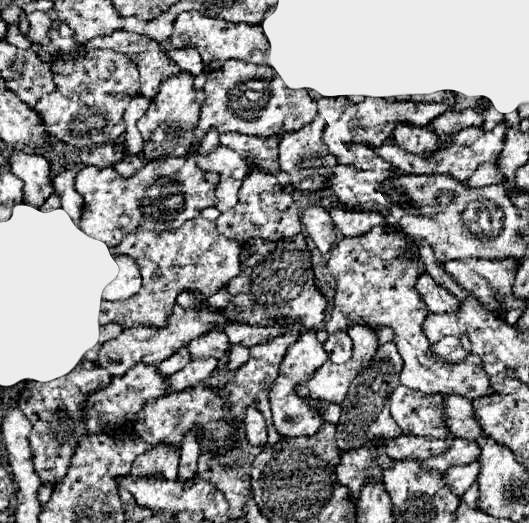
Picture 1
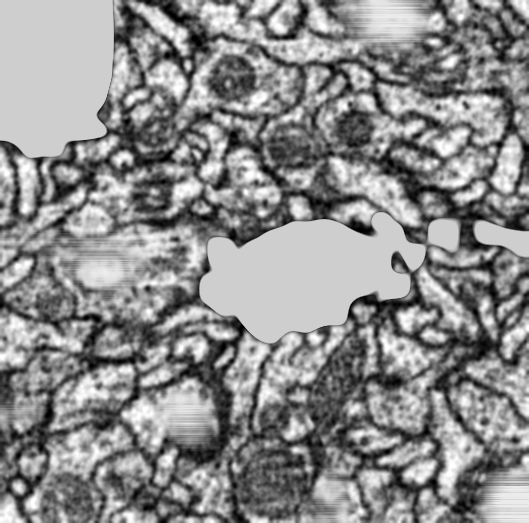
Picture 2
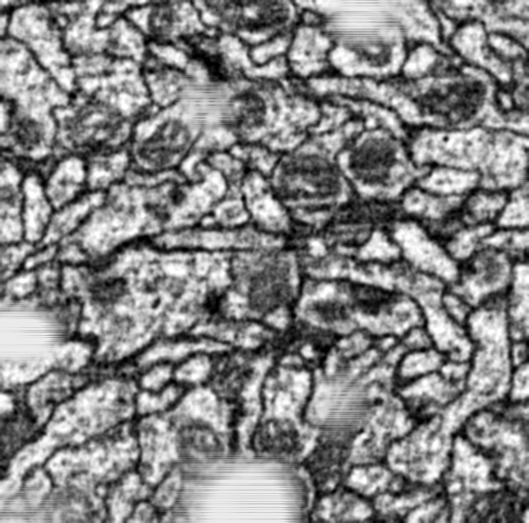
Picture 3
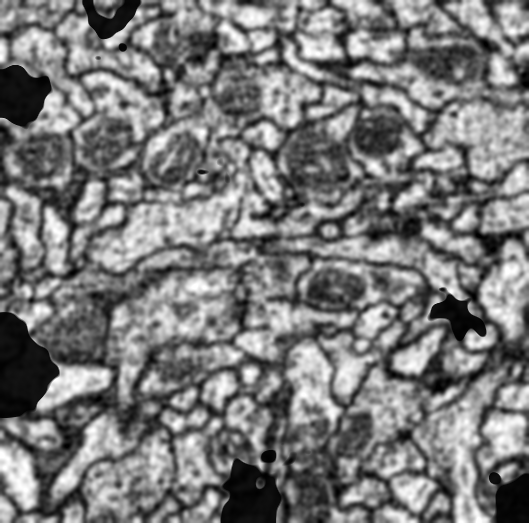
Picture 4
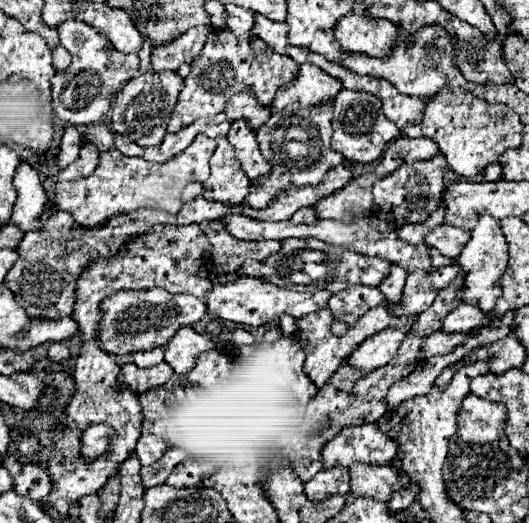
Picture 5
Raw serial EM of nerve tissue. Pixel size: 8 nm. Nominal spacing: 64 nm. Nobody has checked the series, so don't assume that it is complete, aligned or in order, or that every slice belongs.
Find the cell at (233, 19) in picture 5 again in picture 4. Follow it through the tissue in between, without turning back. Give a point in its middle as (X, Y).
(262, 39)

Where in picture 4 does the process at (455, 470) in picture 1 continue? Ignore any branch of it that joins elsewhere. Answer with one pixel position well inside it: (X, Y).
(441, 502)

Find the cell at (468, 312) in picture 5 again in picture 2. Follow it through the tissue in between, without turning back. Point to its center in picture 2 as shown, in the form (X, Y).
(430, 336)

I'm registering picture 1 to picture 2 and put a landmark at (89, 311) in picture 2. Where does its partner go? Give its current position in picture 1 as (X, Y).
(104, 322)

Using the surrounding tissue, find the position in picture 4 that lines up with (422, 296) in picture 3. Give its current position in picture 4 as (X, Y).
(436, 267)

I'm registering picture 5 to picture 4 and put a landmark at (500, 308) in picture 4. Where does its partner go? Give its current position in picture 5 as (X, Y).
(473, 295)

